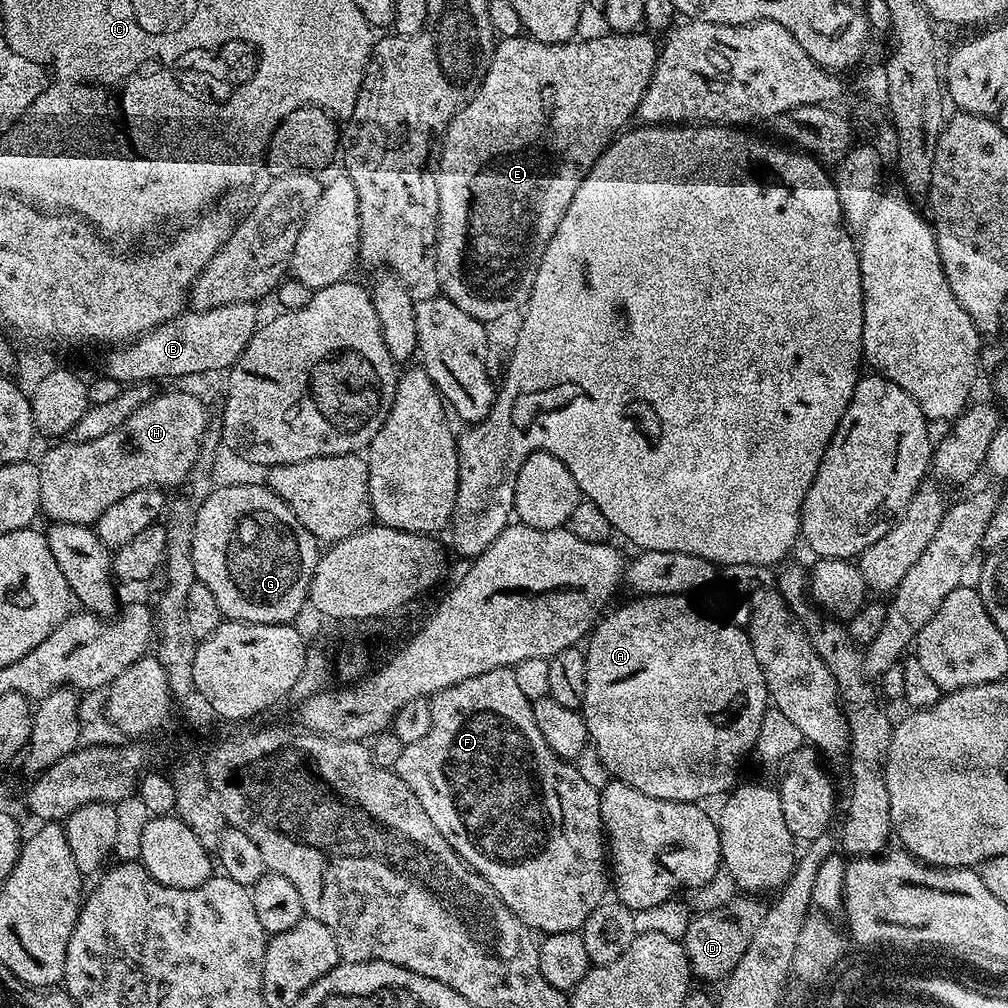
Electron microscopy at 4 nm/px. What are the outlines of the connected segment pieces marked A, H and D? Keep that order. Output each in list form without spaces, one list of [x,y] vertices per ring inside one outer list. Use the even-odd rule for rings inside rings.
[[[687,595],[632,598],[629,604],[624,604],[621,608],[613,607],[593,627],[586,640],[588,648],[586,647],[584,652],[586,694],[582,711],[588,727],[588,739],[591,747],[598,750],[602,762],[615,779],[634,786],[634,790],[642,790],[642,794],[650,794],[650,798],[694,804],[704,802],[707,796],[716,796],[719,792],[727,793],[737,783],[736,771],[739,770],[744,755],[747,752],[749,755],[755,749],[756,739],[762,726],[762,718],[770,707],[770,697],[766,678],[762,674],[762,666],[758,666],[758,658],[754,658],[754,646],[750,642],[747,631],[737,628],[731,622],[725,622],[723,619],[715,620],[714,617],[699,612],[688,600],[691,599]]]
[[[164,392],[161,396],[153,395],[137,412],[132,412],[130,418],[126,418],[121,428],[110,434],[102,434],[102,438],[81,444],[53,443],[56,445],[38,460],[42,482],[41,513],[45,517],[48,515],[48,520],[52,522],[92,526],[96,519],[106,514],[106,510],[110,510],[110,506],[114,506],[114,502],[126,498],[126,494],[134,494],[140,488],[179,489],[196,465],[196,459],[200,456],[200,444],[204,441],[209,423],[208,412],[198,397],[188,392]]]
[[[752,894],[737,895],[731,903],[722,908],[710,909],[693,915],[682,939],[688,964],[693,977],[700,980],[723,981],[732,968],[742,958],[751,936],[758,929],[766,911],[766,904]]]

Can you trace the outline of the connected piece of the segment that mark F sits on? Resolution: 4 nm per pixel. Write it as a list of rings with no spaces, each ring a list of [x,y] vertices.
[[[495,668],[486,670],[486,674],[478,674],[474,678],[466,678],[466,682],[458,682],[454,686],[444,688],[431,697],[430,730],[418,742],[403,745],[401,757],[398,758],[394,771],[414,790],[414,796],[430,814],[430,822],[438,826],[438,834],[450,842],[453,850],[463,858],[468,865],[506,902],[506,906],[517,916],[525,926],[540,934],[553,932],[579,932],[583,928],[586,918],[599,904],[603,904],[606,893],[610,888],[610,872],[606,867],[606,837],[604,823],[600,817],[600,794],[598,789],[584,781],[582,774],[578,774],[575,763],[562,759],[550,746],[546,746],[546,738],[534,723],[532,701],[522,694],[522,689],[514,679],[512,668]]]

